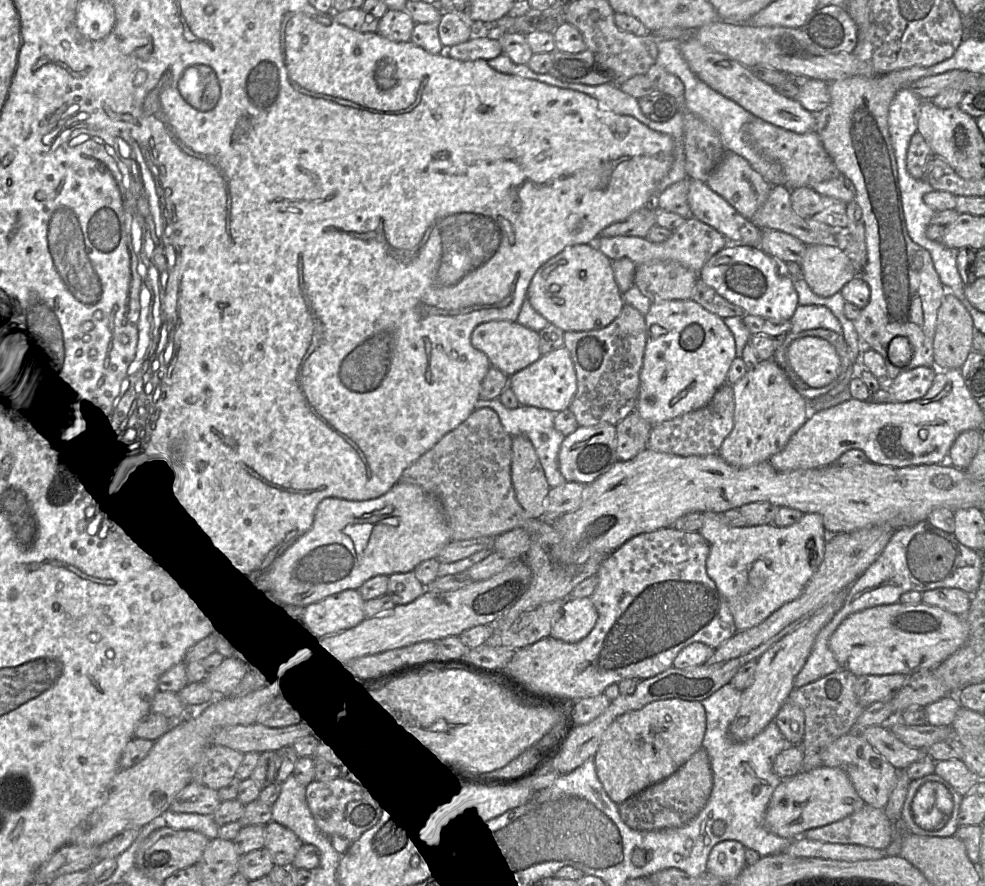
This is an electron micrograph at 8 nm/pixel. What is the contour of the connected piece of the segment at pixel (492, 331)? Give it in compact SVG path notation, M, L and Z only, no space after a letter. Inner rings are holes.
M491 321L477 326L471 335L472 345L484 352L491 363L507 376L529 366L541 357L538 332L516 321Z

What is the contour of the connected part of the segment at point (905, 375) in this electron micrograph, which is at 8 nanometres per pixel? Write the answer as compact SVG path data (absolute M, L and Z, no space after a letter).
M919 366L900 373L893 380L883 383L883 386L886 386L893 402L910 402L925 396L936 374L933 367Z

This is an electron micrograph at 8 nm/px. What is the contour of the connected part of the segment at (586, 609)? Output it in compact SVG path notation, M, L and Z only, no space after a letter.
M590 597L567 598L552 618L550 637L576 643L594 628L598 612Z

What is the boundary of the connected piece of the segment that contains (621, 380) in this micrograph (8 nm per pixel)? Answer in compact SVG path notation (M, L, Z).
M626 303L618 317L602 329L564 333L563 346L570 352L577 377L577 390L568 409L579 426L616 425L635 410L646 343L645 316Z

